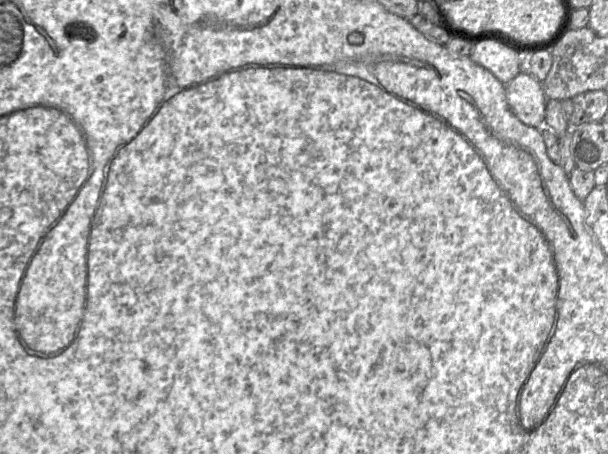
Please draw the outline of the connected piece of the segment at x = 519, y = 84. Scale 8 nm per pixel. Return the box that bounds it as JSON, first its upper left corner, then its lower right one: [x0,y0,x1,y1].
[506,70,547,128]

